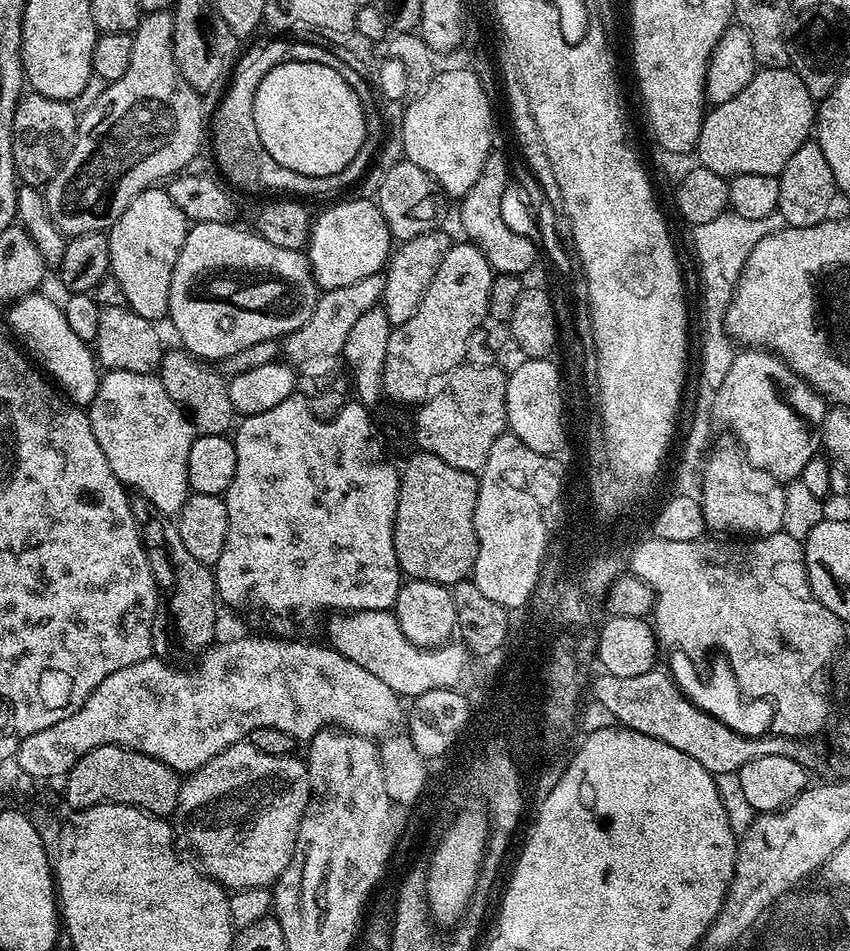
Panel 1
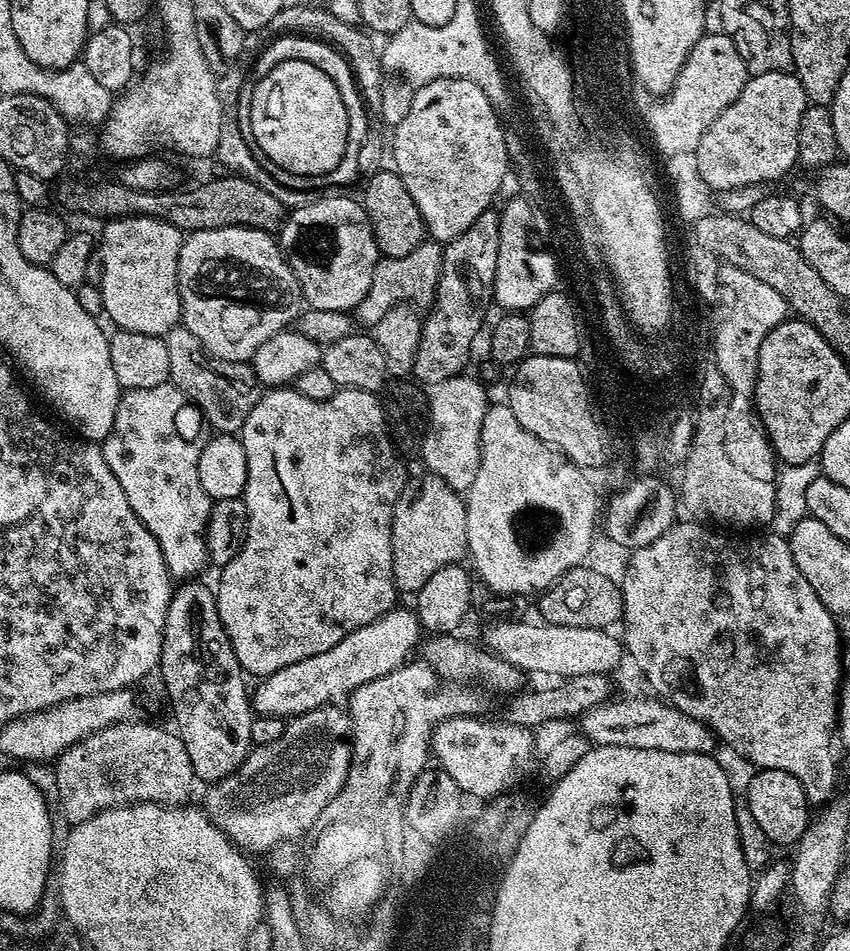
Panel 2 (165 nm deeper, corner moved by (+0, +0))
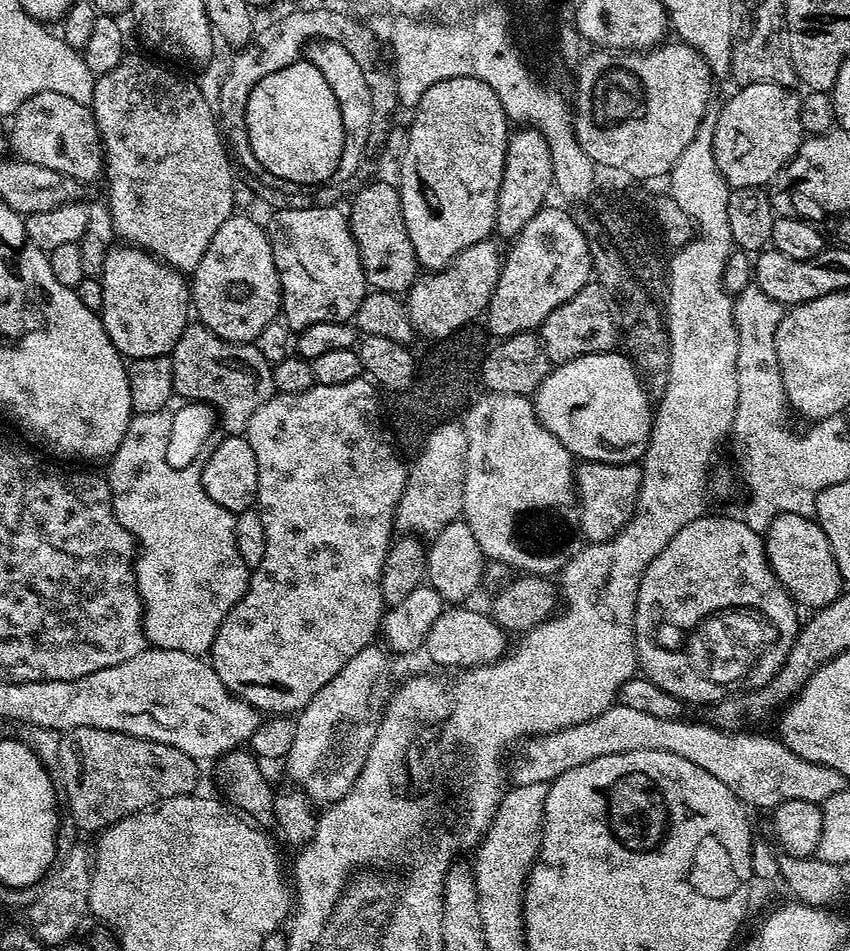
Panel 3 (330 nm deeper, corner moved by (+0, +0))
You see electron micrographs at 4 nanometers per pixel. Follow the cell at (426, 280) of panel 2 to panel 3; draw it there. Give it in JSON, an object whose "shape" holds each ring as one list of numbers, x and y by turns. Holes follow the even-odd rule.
{"shape":[[489,238,462,250,452,259,447,268,424,274,406,293,408,316,412,319,412,327,424,336,440,336,451,338,462,328,473,323,476,315,487,309,490,298,498,286,502,267,502,252,496,249,497,241]]}

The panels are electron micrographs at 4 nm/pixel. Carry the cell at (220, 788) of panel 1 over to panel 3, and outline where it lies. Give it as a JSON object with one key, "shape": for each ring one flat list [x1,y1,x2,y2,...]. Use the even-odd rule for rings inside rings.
{"shape":[[379,643,369,644,354,654,299,713,294,746,290,746,286,765,289,778,301,784,299,787,309,801,327,806,342,799,354,786,370,754,370,746,374,746,384,707,394,688,392,664,387,655]]}

